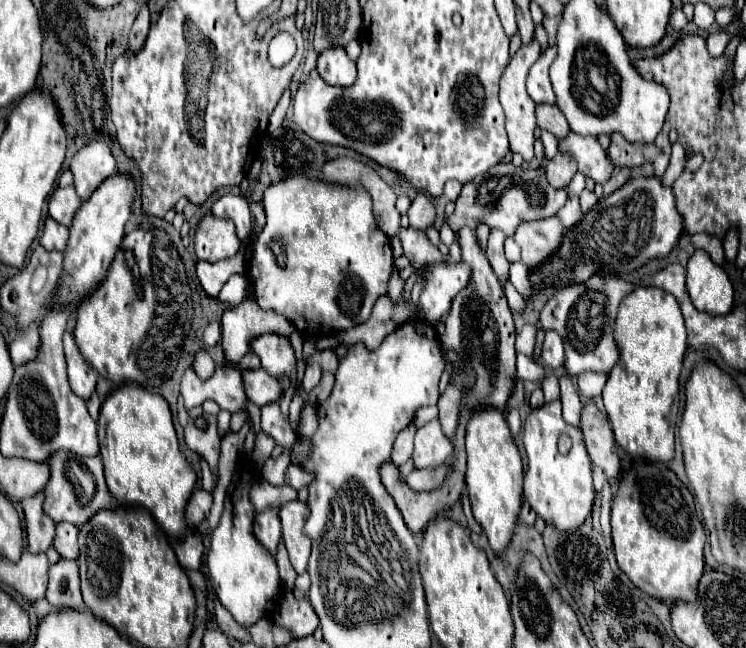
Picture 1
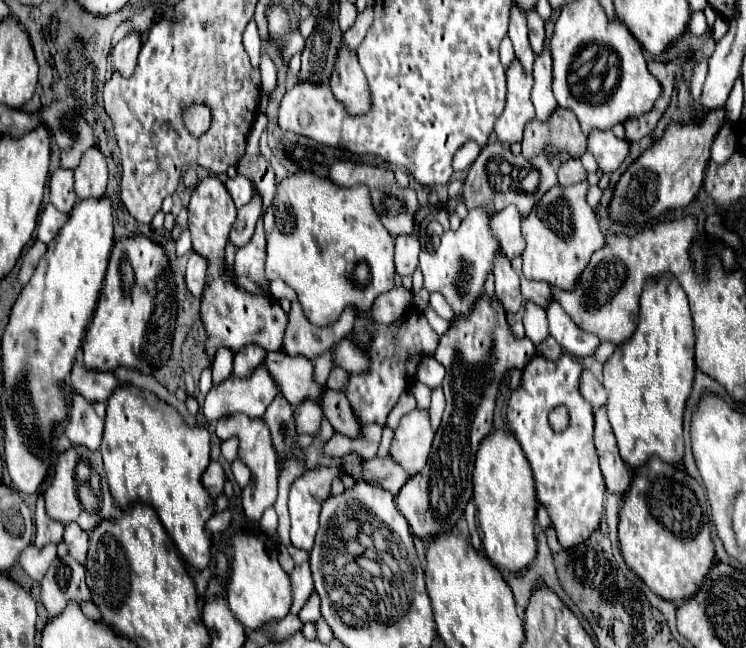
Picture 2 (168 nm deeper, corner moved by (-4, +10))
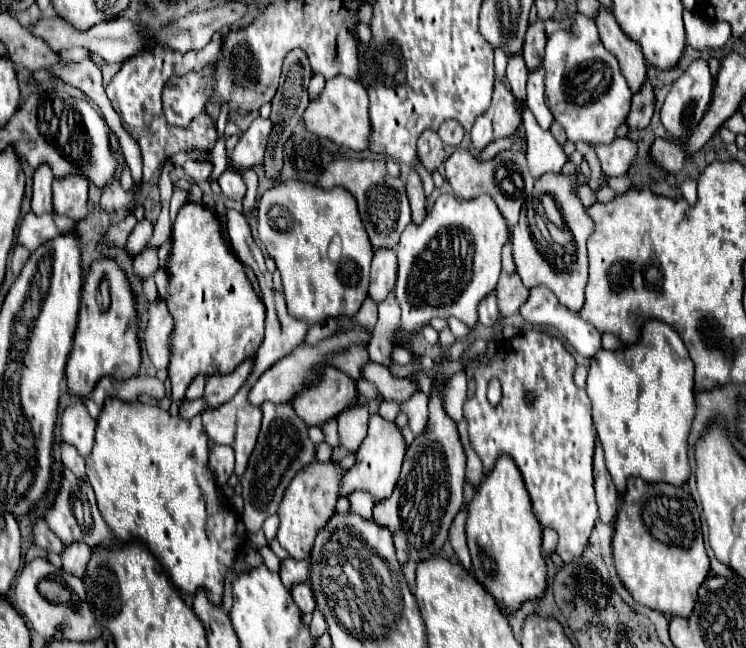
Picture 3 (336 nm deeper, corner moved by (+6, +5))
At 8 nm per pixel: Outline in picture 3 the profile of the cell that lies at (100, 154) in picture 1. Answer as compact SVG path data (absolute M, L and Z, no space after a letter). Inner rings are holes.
M70 176L54 180L52 184L52 210L72 220L82 220L88 214L88 182L86 178Z

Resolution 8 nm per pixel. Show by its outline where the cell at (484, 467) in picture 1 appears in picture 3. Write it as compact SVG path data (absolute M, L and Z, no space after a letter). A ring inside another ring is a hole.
M498 458L494 470L484 476L467 505L466 536L472 560L472 576L490 592L504 612L516 612L524 602L538 602L546 590L546 560L542 554L542 526L536 520L522 476L510 458Z

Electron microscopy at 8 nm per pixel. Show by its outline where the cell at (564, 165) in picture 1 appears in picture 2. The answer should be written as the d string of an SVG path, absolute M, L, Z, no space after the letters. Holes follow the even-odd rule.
M558 107L546 121L530 121L524 130L522 157L534 159L538 155L548 157L548 147L556 153L568 153L570 159L578 159L586 151L586 135L570 109Z

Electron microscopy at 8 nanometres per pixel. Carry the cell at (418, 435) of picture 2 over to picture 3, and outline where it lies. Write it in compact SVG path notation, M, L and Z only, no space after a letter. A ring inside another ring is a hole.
M378 414L372 416L368 436L364 438L362 446L356 452L356 464L342 474L338 498L346 498L356 490L364 490L364 492L372 494L374 502L386 500L398 482L404 454L406 454L406 444L402 442L402 436L398 434L398 428L394 426L394 422L386 422Z

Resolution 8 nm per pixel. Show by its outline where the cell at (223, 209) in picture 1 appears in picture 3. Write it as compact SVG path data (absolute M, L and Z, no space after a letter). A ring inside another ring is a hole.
M234 170L222 172L218 178L218 184L222 188L222 194L232 200L242 200L246 194L246 184L240 172L234 172Z

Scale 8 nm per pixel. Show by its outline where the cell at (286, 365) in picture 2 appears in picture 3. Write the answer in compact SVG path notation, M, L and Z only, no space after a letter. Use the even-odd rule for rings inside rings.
M332 366L322 374L320 382L306 388L292 402L296 414L308 426L322 426L354 404L358 404L356 380Z

